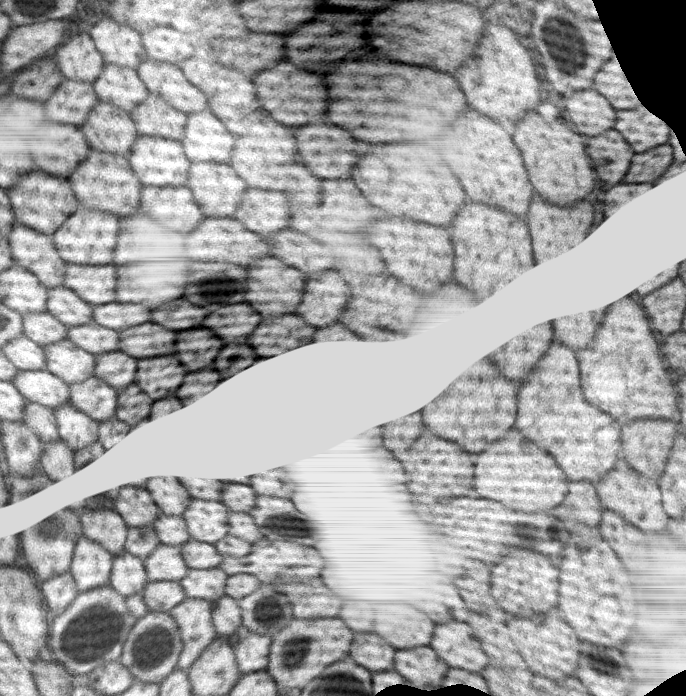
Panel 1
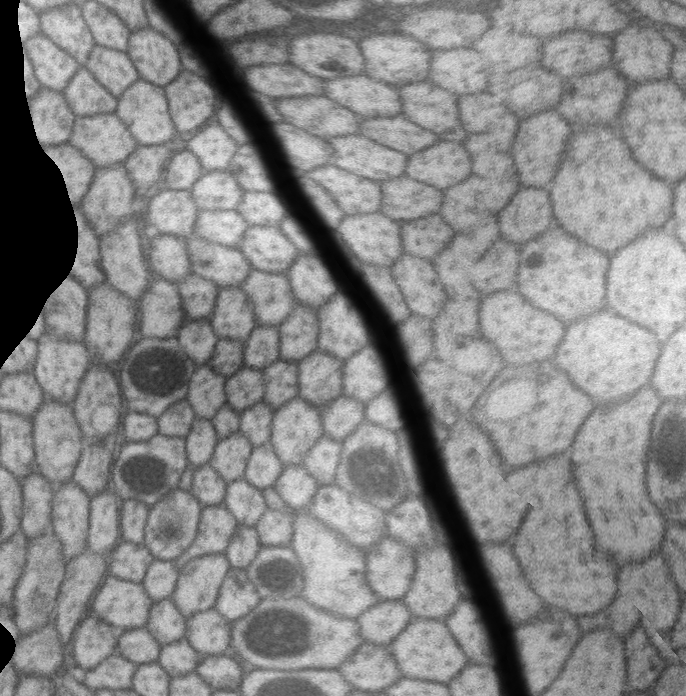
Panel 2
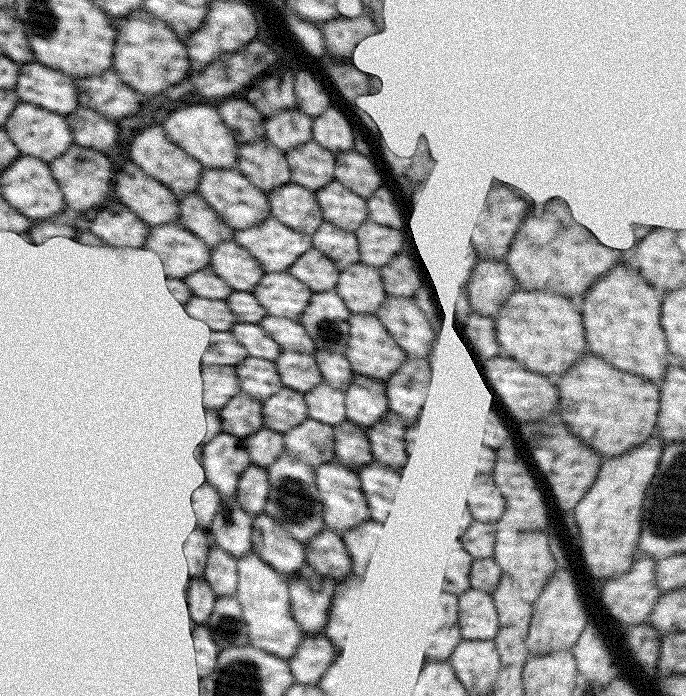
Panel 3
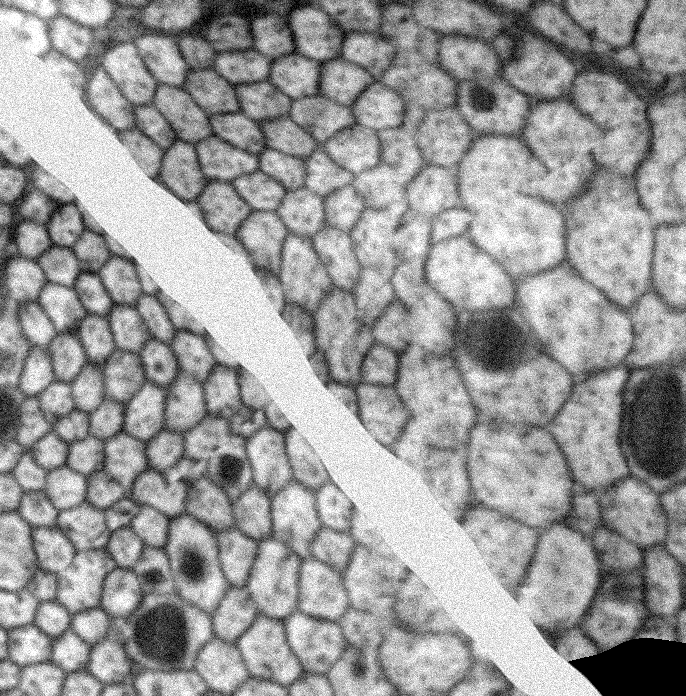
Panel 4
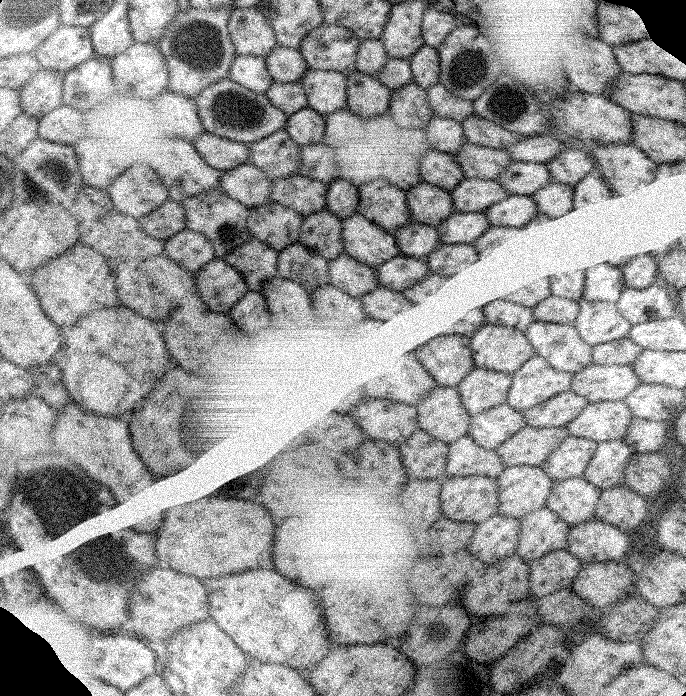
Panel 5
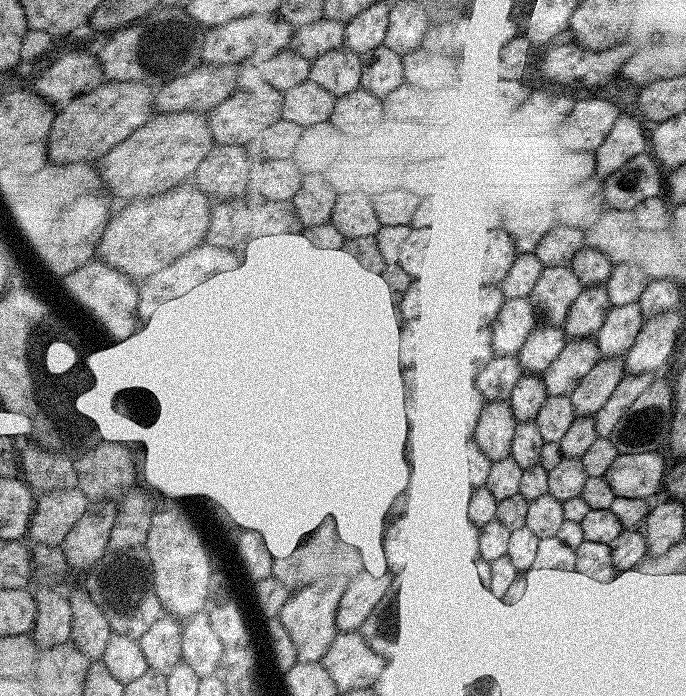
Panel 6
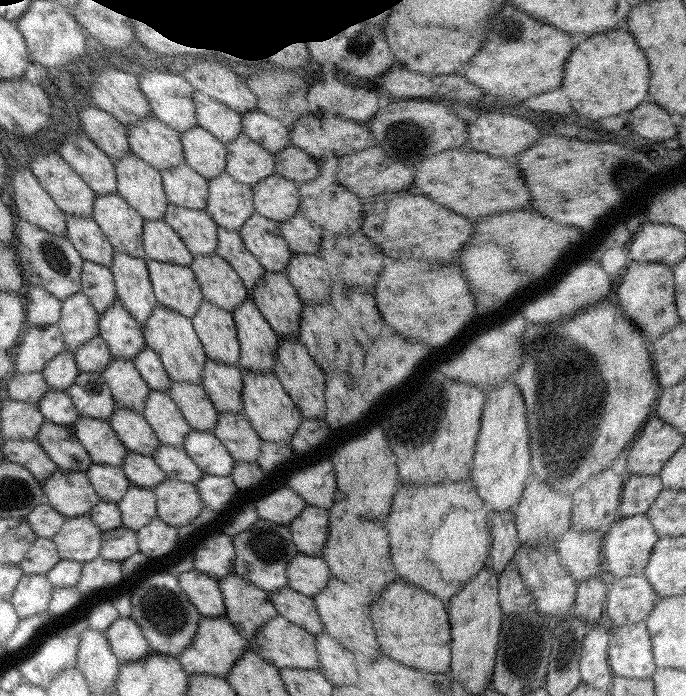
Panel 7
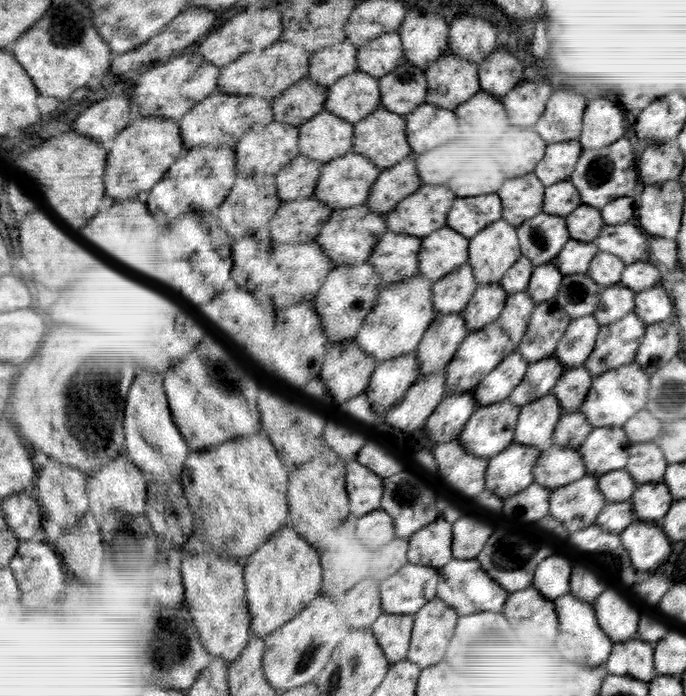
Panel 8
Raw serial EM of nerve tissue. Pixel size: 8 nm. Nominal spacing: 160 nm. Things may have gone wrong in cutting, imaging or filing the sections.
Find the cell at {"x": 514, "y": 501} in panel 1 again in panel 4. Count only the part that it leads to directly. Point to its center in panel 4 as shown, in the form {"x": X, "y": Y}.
{"x": 521, "y": 471}

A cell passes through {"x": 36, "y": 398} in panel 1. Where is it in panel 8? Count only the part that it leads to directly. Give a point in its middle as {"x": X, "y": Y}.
{"x": 618, "y": 300}

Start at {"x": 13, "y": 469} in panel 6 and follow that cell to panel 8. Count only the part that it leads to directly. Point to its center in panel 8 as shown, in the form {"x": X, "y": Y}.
{"x": 22, "y": 515}

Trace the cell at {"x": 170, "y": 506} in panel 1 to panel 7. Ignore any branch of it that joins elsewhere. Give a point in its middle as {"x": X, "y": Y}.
{"x": 137, "y": 506}

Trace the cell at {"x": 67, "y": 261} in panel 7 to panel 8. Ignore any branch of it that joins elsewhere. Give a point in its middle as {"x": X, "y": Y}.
{"x": 605, "y": 174}

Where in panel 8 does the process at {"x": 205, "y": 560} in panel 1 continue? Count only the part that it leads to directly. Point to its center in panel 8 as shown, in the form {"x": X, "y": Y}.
{"x": 529, "y": 505}

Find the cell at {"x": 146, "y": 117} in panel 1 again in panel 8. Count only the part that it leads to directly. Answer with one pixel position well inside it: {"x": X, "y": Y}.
{"x": 380, "y": 138}

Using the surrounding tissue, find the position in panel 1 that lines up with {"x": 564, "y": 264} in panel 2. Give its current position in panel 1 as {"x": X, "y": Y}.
{"x": 389, "y": 158}

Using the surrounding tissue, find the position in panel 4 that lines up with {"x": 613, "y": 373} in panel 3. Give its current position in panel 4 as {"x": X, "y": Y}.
{"x": 588, "y": 310}

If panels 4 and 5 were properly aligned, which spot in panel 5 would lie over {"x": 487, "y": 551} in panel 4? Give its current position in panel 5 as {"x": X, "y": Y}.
{"x": 61, "y": 273}

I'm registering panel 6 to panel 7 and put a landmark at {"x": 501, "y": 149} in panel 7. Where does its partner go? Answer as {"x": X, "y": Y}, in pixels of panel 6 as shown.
{"x": 81, "y": 78}

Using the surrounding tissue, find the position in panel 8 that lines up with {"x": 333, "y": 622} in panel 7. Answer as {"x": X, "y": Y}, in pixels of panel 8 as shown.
{"x": 357, "y": 576}

